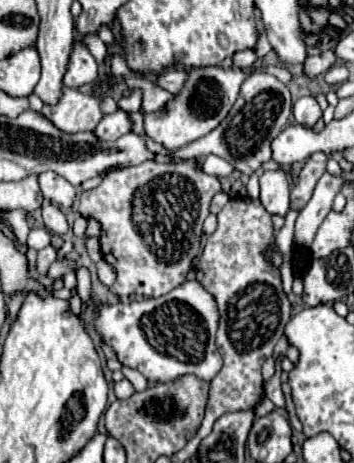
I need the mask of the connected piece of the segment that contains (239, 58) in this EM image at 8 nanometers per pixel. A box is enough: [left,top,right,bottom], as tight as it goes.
[233,50,257,70]

